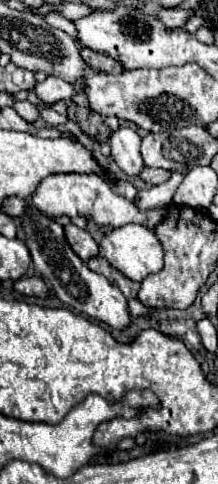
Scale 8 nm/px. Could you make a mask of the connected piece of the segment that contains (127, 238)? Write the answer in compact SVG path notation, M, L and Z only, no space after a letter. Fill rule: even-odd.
M126 224L104 234L100 254L116 270L136 282L162 270L162 244L152 230L140 224Z

